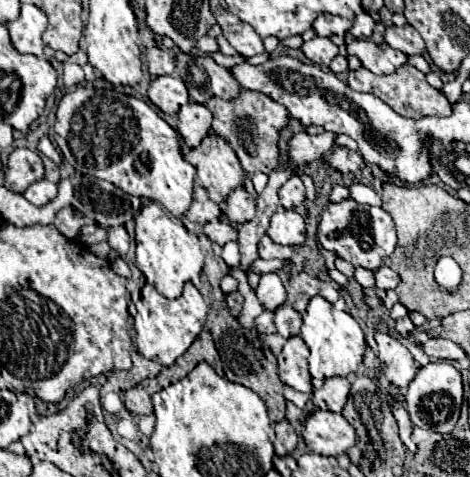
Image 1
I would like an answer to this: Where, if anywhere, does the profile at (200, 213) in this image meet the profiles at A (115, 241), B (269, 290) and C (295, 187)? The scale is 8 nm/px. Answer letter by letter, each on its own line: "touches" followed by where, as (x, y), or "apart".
A: apart
B: apart
C: apart

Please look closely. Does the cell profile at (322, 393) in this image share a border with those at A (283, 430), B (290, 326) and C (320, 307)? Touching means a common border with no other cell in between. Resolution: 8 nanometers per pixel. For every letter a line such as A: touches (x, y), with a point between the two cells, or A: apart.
A: apart
B: apart
C: touches (336, 376)

